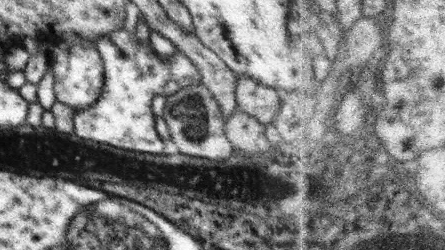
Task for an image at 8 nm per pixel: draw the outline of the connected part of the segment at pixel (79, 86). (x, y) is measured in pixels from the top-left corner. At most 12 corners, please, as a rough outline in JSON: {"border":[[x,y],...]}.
{"border":[[61,42],[51,56],[56,102],[89,109],[102,93],[93,43]]}

